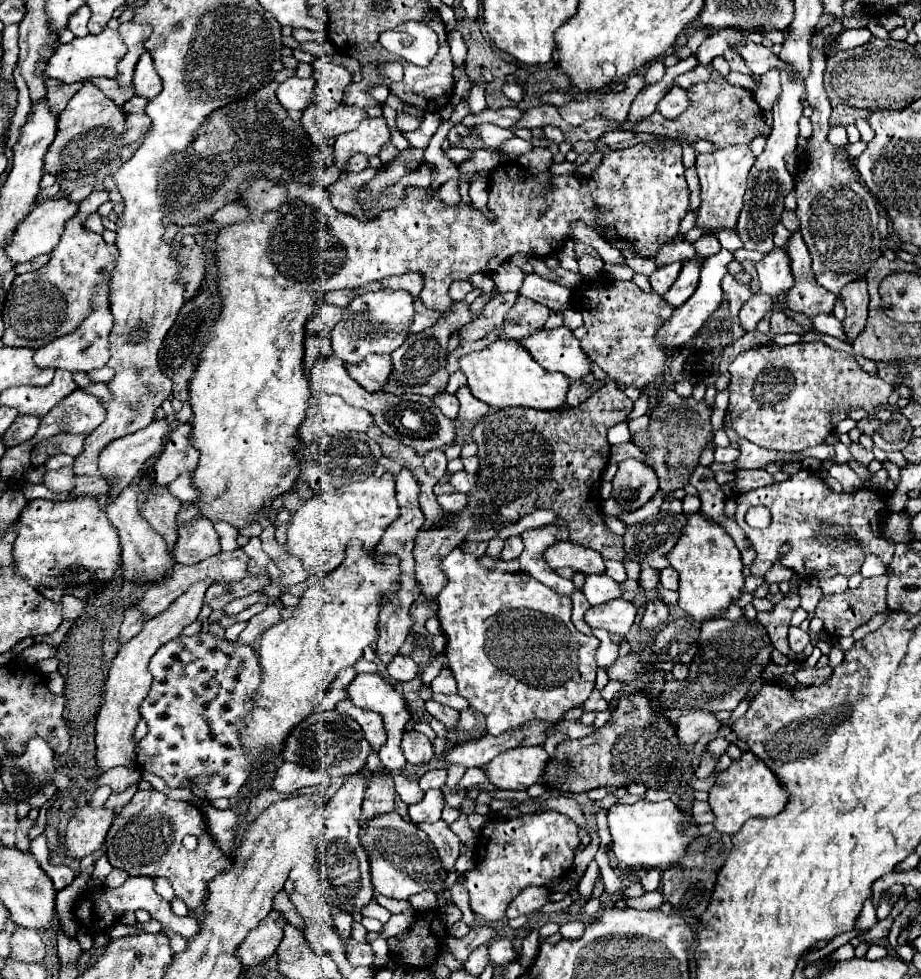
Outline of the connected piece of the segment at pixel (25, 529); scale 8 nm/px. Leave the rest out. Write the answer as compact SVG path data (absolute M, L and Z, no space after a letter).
M99 496L53 504L51 500L31 500L19 514L13 556L17 574L51 602L61 602L67 594L87 602L113 584L121 570L119 534L111 526L105 514L105 502Z

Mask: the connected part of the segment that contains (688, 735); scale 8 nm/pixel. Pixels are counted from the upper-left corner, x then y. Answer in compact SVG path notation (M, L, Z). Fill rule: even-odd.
M691 710L691 714L677 720L679 726L679 740L683 746L691 746L703 734L717 734L721 722L711 710Z

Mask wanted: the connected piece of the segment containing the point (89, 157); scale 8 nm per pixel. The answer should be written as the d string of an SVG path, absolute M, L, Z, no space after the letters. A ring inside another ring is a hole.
M83 82L81 90L59 114L57 136L45 154L45 172L63 180L79 180L95 174L99 168L119 156L119 152L123 150L125 130L125 112L95 84Z

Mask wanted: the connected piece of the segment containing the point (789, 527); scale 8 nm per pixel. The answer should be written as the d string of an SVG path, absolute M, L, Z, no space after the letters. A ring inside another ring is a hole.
M797 472L795 476L783 480L783 482L775 482L771 486L765 486L765 488L755 488L751 492L743 492L737 496L737 514L735 514L735 522L739 524L739 528L747 534L753 550L755 550L755 560L751 562L749 570L751 574L755 576L763 576L777 560L795 570L801 578L807 578L823 568L829 568L829 566L837 566L839 568L839 574L843 576L851 576L855 572L859 572L861 564L863 564L863 558L865 558L865 550L869 548L869 552L877 554L885 564L891 562L891 556L893 556L893 544L889 544L887 540L883 540L881 536L881 524L879 520L883 518L885 514L885 500L887 496L879 490L867 490L867 488L861 488L857 490L855 494L837 494L833 490L827 488L827 484L823 482L823 478L811 474L811 472ZM753 506L765 506L771 510L771 524L763 530L753 530L747 526L745 522L745 512ZM789 544L789 552L787 554L781 554L781 548Z

